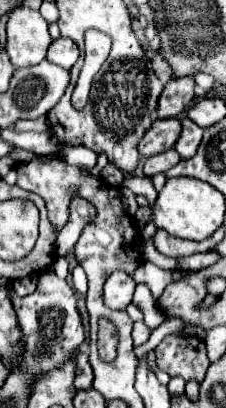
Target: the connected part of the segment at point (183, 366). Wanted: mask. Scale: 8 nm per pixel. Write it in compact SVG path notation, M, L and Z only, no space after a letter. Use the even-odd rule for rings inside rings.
M167 335L155 347L155 355L159 369L169 373L171 377L179 375L185 381L197 379L201 383L209 367L205 343L197 337Z

